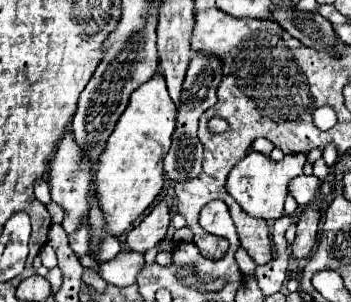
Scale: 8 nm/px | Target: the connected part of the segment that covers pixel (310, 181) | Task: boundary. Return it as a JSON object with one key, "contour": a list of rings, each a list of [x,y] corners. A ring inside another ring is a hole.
{"contour":[[[303,174],[303,176],[297,176],[289,182],[289,192],[295,196],[299,206],[305,206],[319,194],[319,186],[321,186],[321,180],[317,176]]]}

